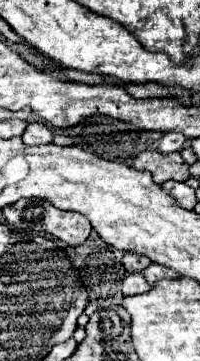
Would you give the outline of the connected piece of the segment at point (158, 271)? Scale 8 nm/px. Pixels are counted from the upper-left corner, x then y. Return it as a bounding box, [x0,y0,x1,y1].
[141,263,179,285]

